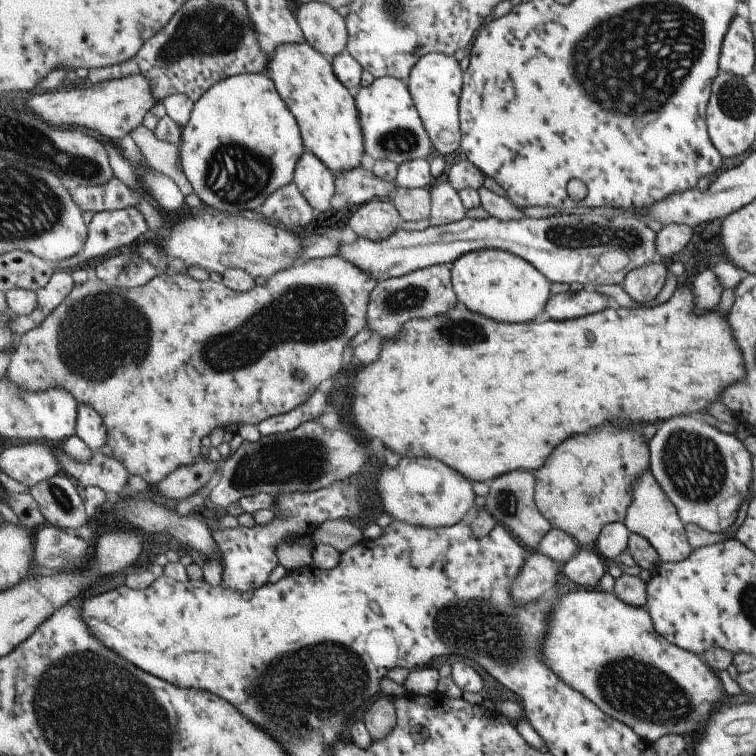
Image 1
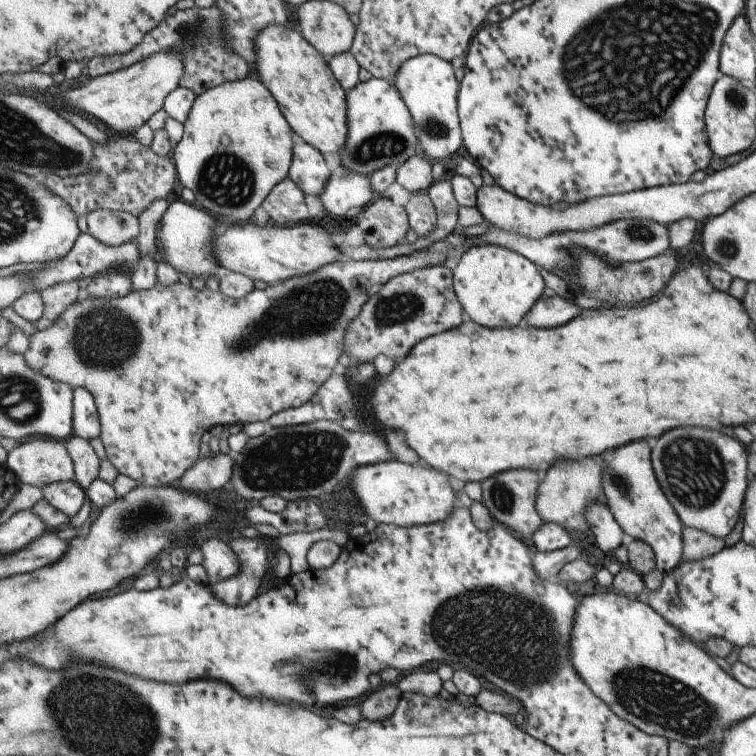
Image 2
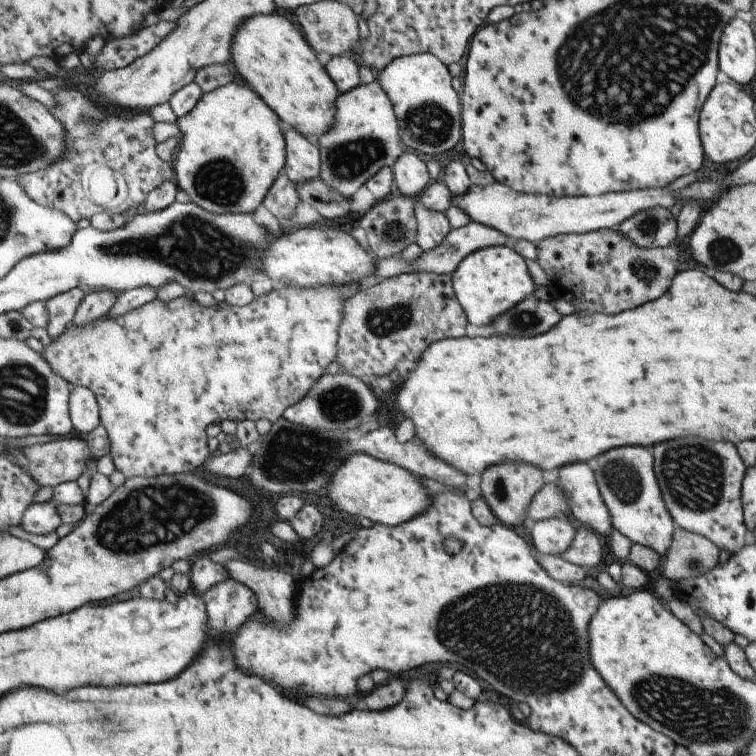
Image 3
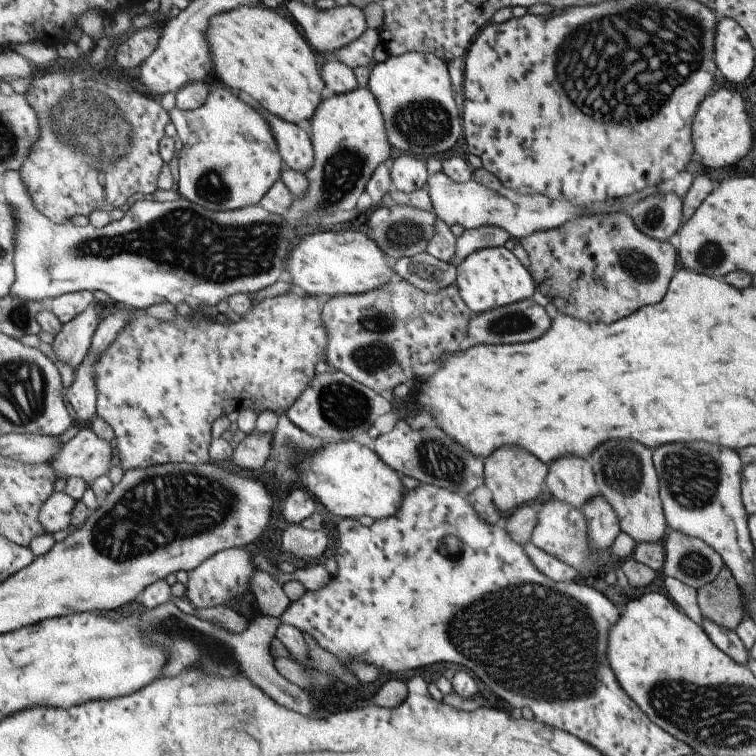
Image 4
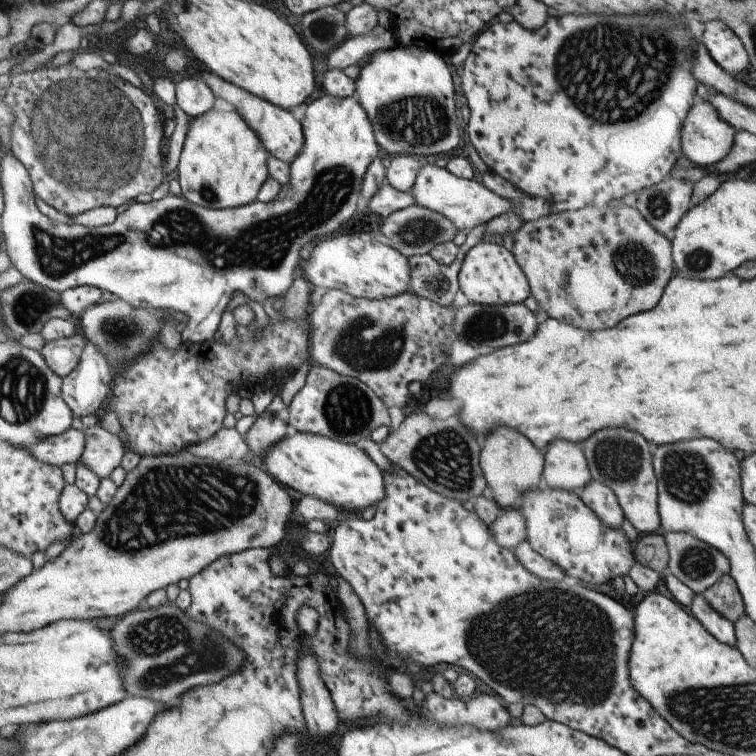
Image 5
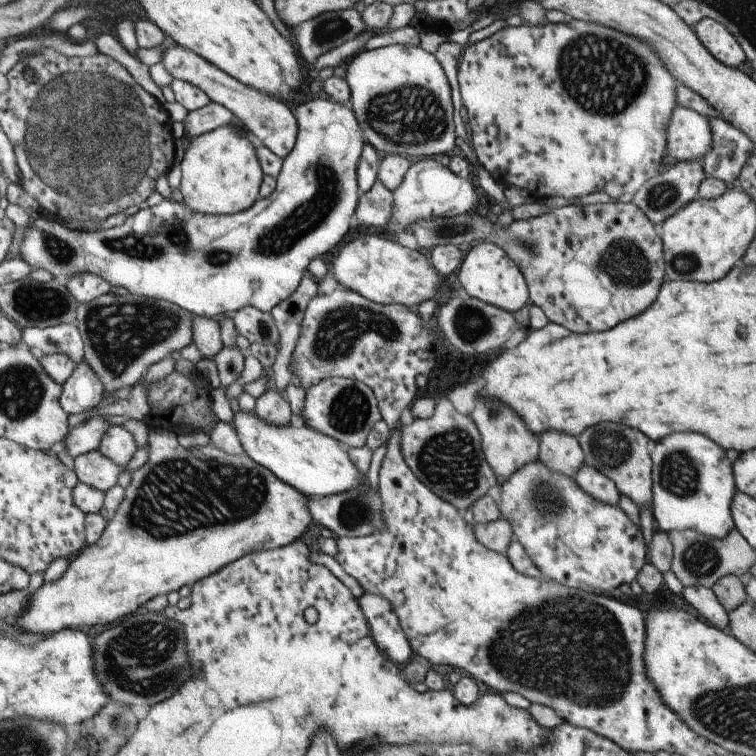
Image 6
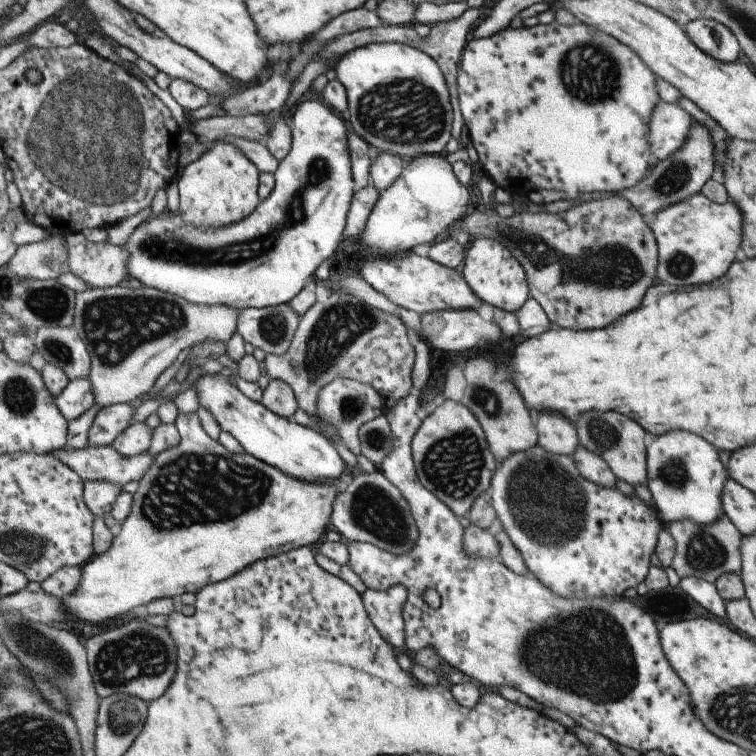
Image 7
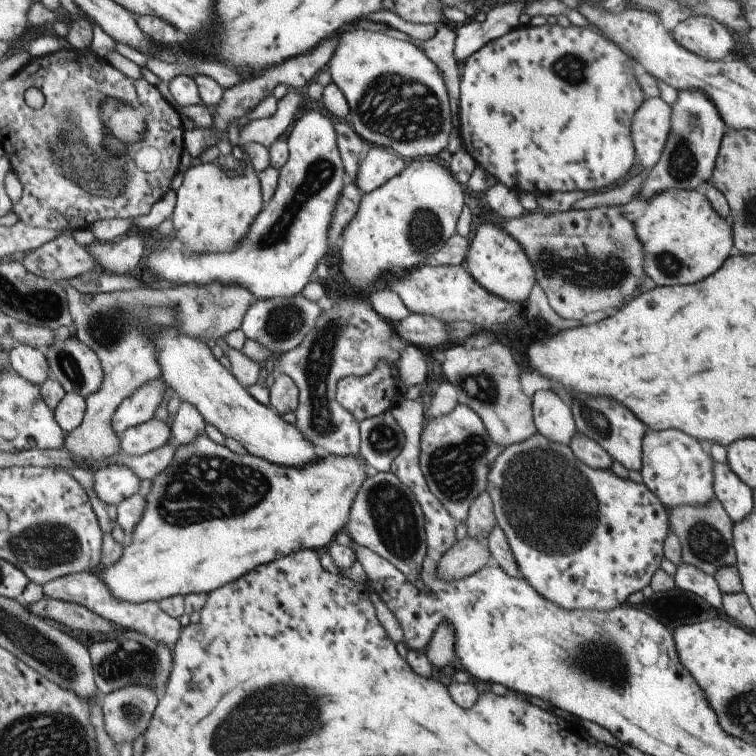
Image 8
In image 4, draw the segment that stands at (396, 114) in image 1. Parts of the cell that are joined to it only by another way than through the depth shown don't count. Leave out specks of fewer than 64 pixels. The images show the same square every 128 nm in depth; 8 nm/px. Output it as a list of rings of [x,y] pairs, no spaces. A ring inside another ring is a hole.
[[[357,88],[357,89],[355,89],[355,90],[354,90],[354,91],[353,91],[353,92],[350,92],[350,93],[343,93],[343,94],[334,94],[334,95],[332,95],[332,96],[331,96],[331,97],[329,97],[329,98],[327,98],[327,99],[324,99],[324,100],[323,100],[323,102],[320,102],[320,103],[319,103],[319,106],[318,106],[318,109],[317,109],[317,110],[316,110],[316,111],[315,111],[315,114],[314,114],[314,117],[313,117],[313,118],[312,118],[312,120],[311,120],[311,127],[312,127],[312,137],[311,137],[311,138],[312,138],[312,143],[313,143],[313,146],[314,146],[314,163],[313,163],[313,166],[312,166],[312,167],[311,167],[311,168],[310,168],[310,169],[309,169],[309,170],[308,170],[308,171],[307,171],[307,172],[306,172],[306,175],[307,175],[307,178],[308,178],[308,179],[309,179],[309,182],[310,182],[310,185],[309,185],[309,189],[307,189],[307,192],[306,192],[306,193],[305,193],[305,194],[304,194],[304,195],[303,195],[303,196],[302,196],[302,197],[301,197],[301,198],[296,198],[296,199],[295,199],[295,200],[294,200],[294,201],[293,201],[293,202],[292,202],[292,205],[291,205],[291,206],[290,206],[290,207],[289,207],[289,208],[288,208],[288,209],[287,209],[287,210],[286,210],[286,211],[285,211],[285,212],[284,212],[284,213],[281,213],[281,214],[279,214],[279,213],[274,213],[274,212],[271,212],[271,211],[270,211],[270,210],[267,210],[267,209],[266,209],[266,208],[265,208],[265,207],[263,207],[263,206],[262,206],[262,205],[261,205],[261,204],[259,204],[259,205],[253,205],[253,206],[248,206],[248,207],[243,207],[243,208],[240,208],[240,209],[233,209],[233,210],[228,210],[228,211],[214,211],[214,210],[209,210],[209,209],[208,209],[208,208],[207,208],[207,207],[204,207],[204,206],[201,206],[201,205],[200,205],[200,204],[197,204],[197,203],[194,203],[194,202],[193,202],[193,201],[190,201],[190,200],[189,200],[189,199],[187,199],[187,198],[184,198],[184,197],[183,197],[183,196],[181,196],[181,197],[180,197],[180,199],[177,199],[177,200],[173,200],[173,201],[164,201],[164,202],[158,202],[158,201],[152,201],[152,200],[151,200],[151,199],[150,199],[150,198],[149,198],[149,197],[138,197],[138,198],[137,198],[137,201],[136,201],[136,202],[135,202],[135,204],[133,204],[133,205],[132,205],[132,206],[131,206],[131,207],[130,207],[130,208],[126,208],[126,209],[124,209],[124,210],[125,210],[125,213],[124,213],[124,216],[123,216],[123,217],[122,217],[122,219],[121,219],[121,220],[120,220],[120,221],[111,221],[111,224],[108,224],[108,225],[107,225],[107,226],[106,226],[106,227],[103,227],[103,228],[97,228],[97,227],[96,227],[96,226],[93,226],[93,224],[91,224],[91,223],[90,223],[90,222],[89,222],[89,223],[88,223],[88,224],[87,224],[87,225],[85,225],[85,226],[75,226],[75,225],[73,225],[73,224],[71,224],[71,223],[56,223],[56,222],[53,222],[53,221],[52,221],[52,220],[51,220],[51,219],[50,219],[50,218],[49,218],[49,217],[48,217],[48,216],[47,216],[47,215],[46,215],[46,214],[43,214],[43,213],[42,213],[42,212],[41,212],[41,211],[40,211],[40,210],[39,210],[39,209],[38,209],[38,206],[37,206],[37,205],[36,205],[36,204],[35,204],[35,203],[34,203],[34,200],[33,200],[33,199],[32,199],[32,196],[31,196],[31,193],[30,193],[30,190],[29,190],[29,187],[28,187],[28,186],[27,186],[27,183],[26,183],[26,182],[25,182],[25,181],[24,181],[24,178],[23,178],[23,177],[22,177],[22,174],[21,174],[21,172],[20,172],[20,171],[16,171],[16,170],[8,170],[8,171],[7,171],[7,172],[6,172],[6,173],[5,173],[5,174],[3,174],[3,176],[2,176],[2,178],[3,178],[3,180],[2,180],[2,188],[3,188],[3,192],[4,192],[4,196],[5,196],[5,200],[7,200],[7,202],[9,202],[9,203],[10,203],[10,205],[11,205],[11,206],[12,206],[12,209],[13,209],[13,210],[14,210],[14,219],[15,219],[15,220],[16,220],[16,221],[17,221],[17,220],[18,220],[18,228],[17,228],[17,229],[15,229],[15,234],[14,234],[14,237],[15,237],[15,242],[16,242],[16,251],[15,251],[15,254],[14,254],[14,263],[15,263],[15,270],[16,270],[16,281],[15,281],[15,284],[14,284],[14,285],[13,285],[13,288],[12,288],[12,292],[11,292],[11,293],[10,293],[10,295],[17,295],[17,296],[20,296],[20,297],[21,297],[21,298],[22,298],[22,299],[27,299],[27,300],[29,300],[29,301],[45,301],[45,300],[47,300],[47,299],[49,299],[49,300],[52,300],[52,299],[54,299],[54,298],[55,298],[55,297],[58,297],[58,296],[61,296],[61,295],[64,295],[64,294],[65,294],[65,293],[74,293],[74,292],[79,292],[79,291],[91,291],[91,292],[99,292],[99,290],[102,290],[102,291],[103,291],[103,292],[105,292],[105,293],[106,293],[106,294],[107,294],[107,295],[108,295],[108,296],[109,296],[109,297],[110,297],[110,298],[112,298],[112,299],[113,299],[113,300],[115,300],[115,302],[121,302],[121,304],[124,304],[124,305],[125,305],[125,306],[127,306],[127,307],[128,307],[128,308],[129,308],[129,309],[131,309],[131,310],[135,310],[135,309],[139,309],[139,310],[143,310],[143,311],[144,311],[144,310],[145,310],[145,308],[149,308],[149,306],[153,306],[153,304],[163,304],[163,302],[170,302],[170,303],[171,303],[171,304],[172,304],[172,305],[173,305],[173,306],[179,306],[179,304],[183,304],[183,302],[186,302],[186,303],[187,303],[187,304],[188,304],[188,306],[190,306],[190,307],[191,307],[191,308],[192,308],[192,312],[193,312],[193,316],[194,316],[194,317],[195,317],[195,318],[196,318],[196,319],[203,319],[203,320],[205,320],[205,321],[209,321],[209,320],[215,320],[215,319],[217,319],[217,318],[219,318],[219,316],[216,316],[216,317],[215,317],[215,318],[214,318],[214,319],[211,319],[211,318],[210,318],[210,317],[209,317],[209,316],[208,316],[208,315],[207,315],[207,314],[205,314],[205,308],[207,308],[207,306],[217,306],[217,304],[219,304],[219,302],[221,302],[221,300],[225,300],[225,301],[227,301],[227,302],[229,302],[229,300],[230,300],[230,298],[231,298],[231,297],[234,297],[234,296],[235,296],[235,295],[236,295],[236,294],[239,294],[239,293],[245,293],[245,294],[255,294],[255,292],[259,292],[259,290],[263,290],[263,288],[267,288],[267,286],[273,286],[273,284],[275,284],[275,282],[277,282],[277,280],[279,280],[279,278],[281,278],[281,274],[283,274],[283,270],[285,270],[285,260],[288,260],[288,258],[289,258],[289,257],[290,257],[290,256],[291,256],[291,255],[292,255],[292,251],[293,251],[293,250],[294,250],[294,248],[295,248],[295,246],[296,246],[296,245],[297,245],[297,242],[299,242],[299,241],[300,241],[300,240],[301,240],[301,238],[305,238],[305,237],[308,237],[308,236],[309,236],[309,235],[313,235],[313,234],[314,234],[314,232],[315,232],[315,230],[314,230],[314,228],[313,228],[313,227],[311,227],[311,226],[313,226],[313,225],[315,225],[315,224],[317,224],[317,222],[320,222],[320,220],[323,220],[323,218],[327,218],[327,216],[333,216],[333,214],[339,214],[339,212],[347,212],[347,210],[355,210],[355,206],[357,206],[357,200],[359,200],[359,196],[361,196],[361,194],[363,194],[363,192],[366,192],[366,186],[367,186],[367,183],[368,183],[368,182],[369,182],[369,181],[370,181],[370,180],[371,180],[371,177],[372,177],[372,176],[373,176],[373,173],[374,173],[374,172],[375,172],[375,169],[377,169],[377,168],[378,168],[378,166],[381,166],[381,165],[382,165],[382,164],[383,164],[383,163],[386,163],[386,164],[388,164],[388,163],[390,163],[390,161],[391,161],[391,158],[390,158],[390,157],[389,157],[389,156],[391,156],[391,149],[392,149],[392,148],[393,148],[393,147],[392,147],[392,146],[391,146],[391,143],[390,143],[390,142],[389,142],[389,141],[388,141],[388,134],[387,134],[387,131],[386,131],[386,122],[385,122],[385,119],[384,119],[384,116],[383,116],[383,113],[382,113],[382,107],[380,107],[380,106],[379,106],[379,103],[378,103],[378,102],[377,102],[377,99],[376,99],[376,98],[375,98],[375,97],[374,97],[374,94],[373,94],[373,93],[372,93],[372,92],[371,92],[371,91],[370,91],[370,90],[369,90],[369,89],[368,89],[368,88],[366,88],[366,89],[361,89],[361,88]]]

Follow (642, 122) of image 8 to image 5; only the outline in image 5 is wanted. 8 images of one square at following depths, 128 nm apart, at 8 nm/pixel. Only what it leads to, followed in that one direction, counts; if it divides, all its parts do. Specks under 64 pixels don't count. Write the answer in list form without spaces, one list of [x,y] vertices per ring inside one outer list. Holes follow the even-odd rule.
[[[699,100],[687,109],[681,125],[683,156],[697,167],[709,168],[721,160],[729,152],[736,131],[710,104]]]

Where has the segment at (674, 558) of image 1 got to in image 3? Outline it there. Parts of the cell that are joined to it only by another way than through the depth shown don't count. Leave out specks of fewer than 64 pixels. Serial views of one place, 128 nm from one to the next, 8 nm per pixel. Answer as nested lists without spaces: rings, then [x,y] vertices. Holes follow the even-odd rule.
[[[641,446],[615,447],[599,455],[594,473],[609,506],[613,526],[632,543],[652,548],[659,556],[665,556],[676,526],[653,472],[652,452]]]

